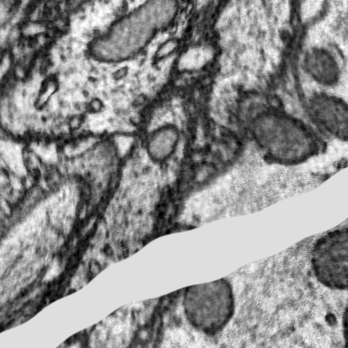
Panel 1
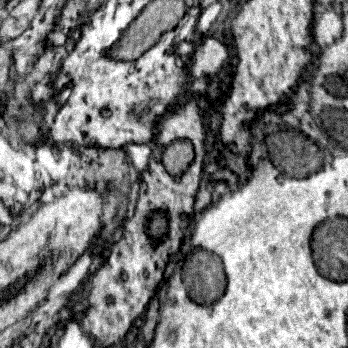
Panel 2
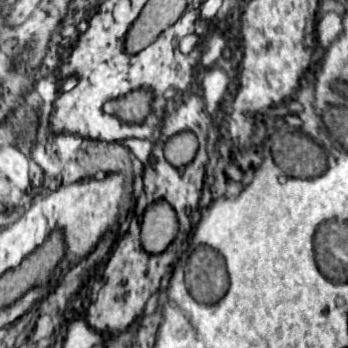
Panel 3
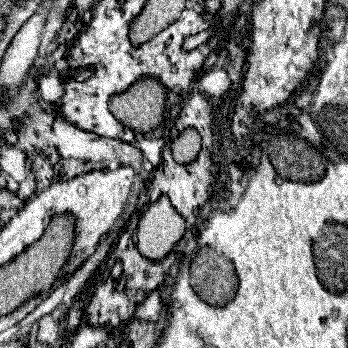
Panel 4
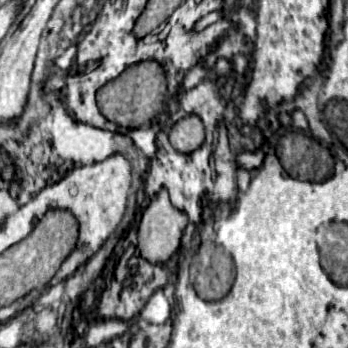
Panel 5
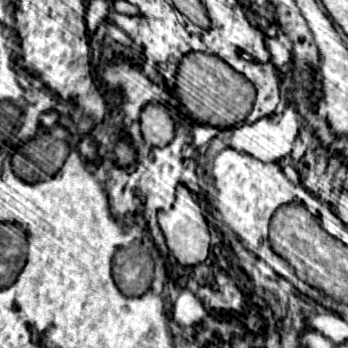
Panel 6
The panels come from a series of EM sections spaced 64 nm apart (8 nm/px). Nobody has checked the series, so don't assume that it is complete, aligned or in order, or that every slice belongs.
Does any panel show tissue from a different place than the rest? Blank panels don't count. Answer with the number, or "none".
none

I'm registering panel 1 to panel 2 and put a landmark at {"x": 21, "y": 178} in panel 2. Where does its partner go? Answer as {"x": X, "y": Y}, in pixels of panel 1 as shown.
{"x": 8, "y": 162}

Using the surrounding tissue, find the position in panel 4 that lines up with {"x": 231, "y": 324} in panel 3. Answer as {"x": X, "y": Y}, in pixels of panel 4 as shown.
{"x": 238, "y": 328}

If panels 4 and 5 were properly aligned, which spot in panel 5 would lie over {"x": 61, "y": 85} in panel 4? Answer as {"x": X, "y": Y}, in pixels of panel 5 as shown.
{"x": 60, "y": 87}

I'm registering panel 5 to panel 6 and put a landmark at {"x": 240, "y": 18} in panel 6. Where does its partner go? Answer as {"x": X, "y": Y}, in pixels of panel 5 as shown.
{"x": 107, "y": 18}

